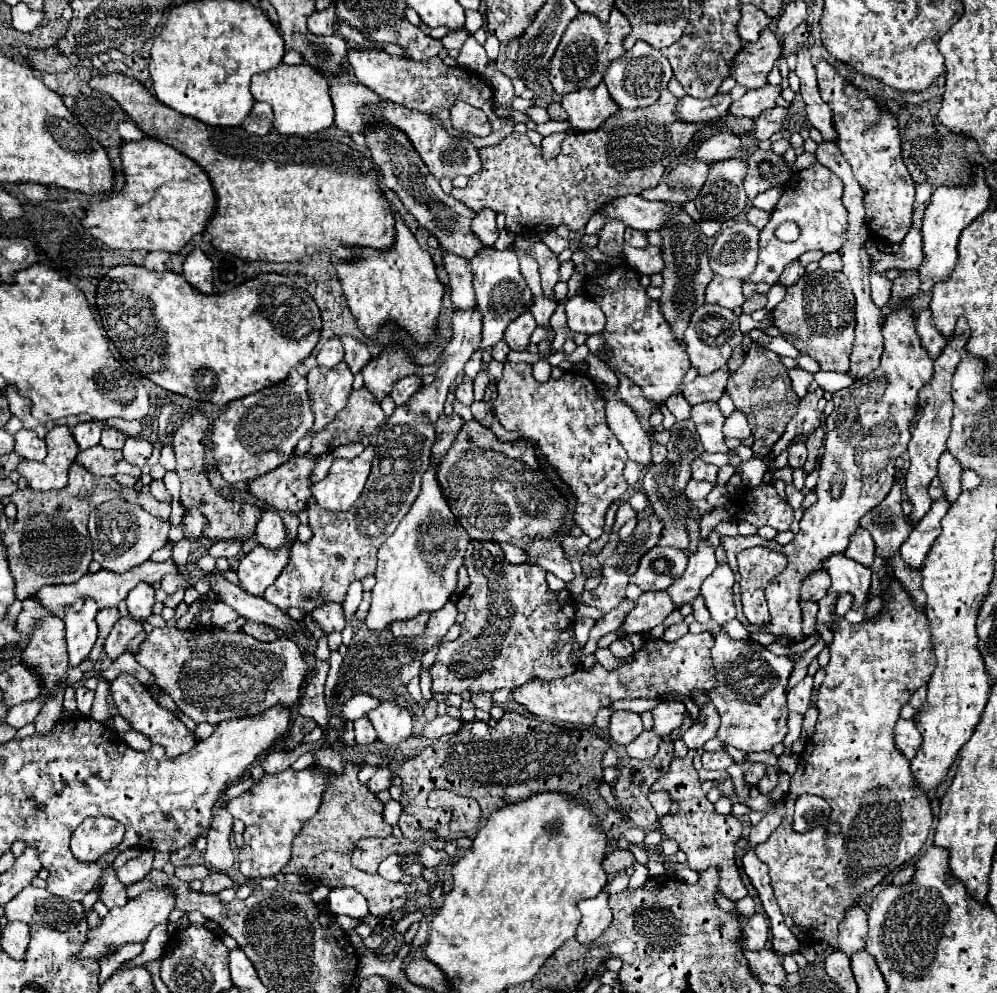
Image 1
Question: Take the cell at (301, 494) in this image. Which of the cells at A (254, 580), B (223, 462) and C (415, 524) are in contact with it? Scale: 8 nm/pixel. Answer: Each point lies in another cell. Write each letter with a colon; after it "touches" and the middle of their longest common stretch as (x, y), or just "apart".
A: touches (289, 512)
B: touches (271, 469)
C: apart

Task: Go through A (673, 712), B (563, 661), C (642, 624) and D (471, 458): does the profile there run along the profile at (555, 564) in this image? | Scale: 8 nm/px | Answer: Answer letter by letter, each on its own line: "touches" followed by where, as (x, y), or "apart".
A: apart
B: touches (538, 565)
C: apart
D: touches (538, 541)

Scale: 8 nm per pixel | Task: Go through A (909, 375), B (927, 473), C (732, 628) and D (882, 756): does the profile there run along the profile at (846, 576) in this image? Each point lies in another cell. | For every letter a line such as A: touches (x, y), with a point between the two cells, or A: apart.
A: touches (829, 556)
B: apart
C: apart
D: touches (830, 617)

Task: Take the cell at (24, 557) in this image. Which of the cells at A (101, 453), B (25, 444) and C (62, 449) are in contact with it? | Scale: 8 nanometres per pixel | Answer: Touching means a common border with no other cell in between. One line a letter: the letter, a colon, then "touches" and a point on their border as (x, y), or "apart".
A: touches (92, 473)
B: apart
C: touches (55, 489)

